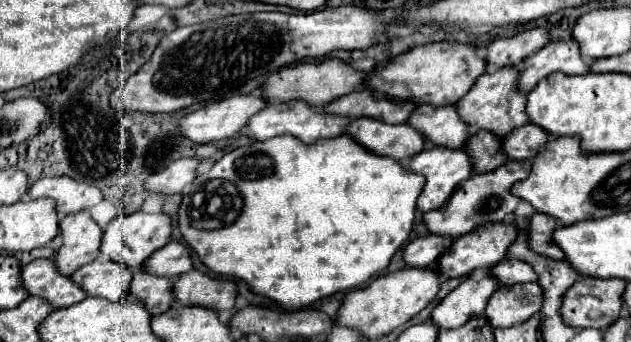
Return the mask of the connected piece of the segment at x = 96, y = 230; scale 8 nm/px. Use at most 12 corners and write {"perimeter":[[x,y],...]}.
{"perimeter":[[88,212],[60,222],[56,254],[72,274],[100,254],[102,228]]}

